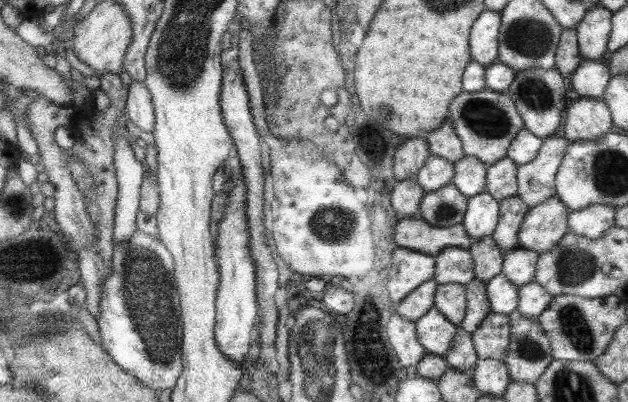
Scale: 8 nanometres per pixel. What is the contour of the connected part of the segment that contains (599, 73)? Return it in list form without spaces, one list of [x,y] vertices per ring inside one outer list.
[[[587,58],[583,59],[571,76],[574,90],[580,97],[603,100],[603,95],[606,94],[607,86],[611,82],[608,67],[602,62],[590,62]]]

